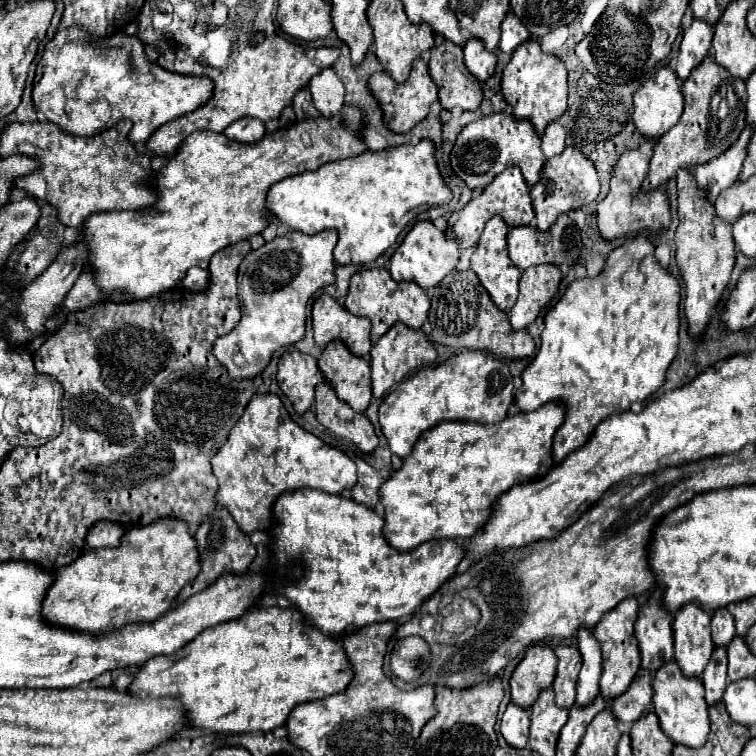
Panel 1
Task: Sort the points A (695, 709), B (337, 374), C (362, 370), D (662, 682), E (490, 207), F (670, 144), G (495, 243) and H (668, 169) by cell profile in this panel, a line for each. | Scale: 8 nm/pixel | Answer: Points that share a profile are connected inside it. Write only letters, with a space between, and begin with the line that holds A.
A D
B C
E
F H
G

